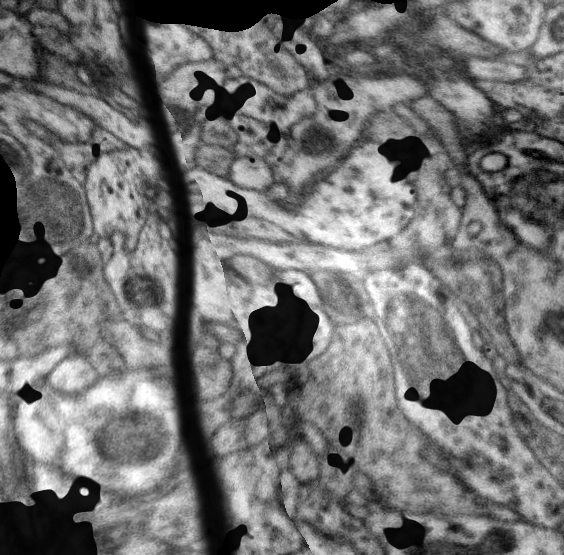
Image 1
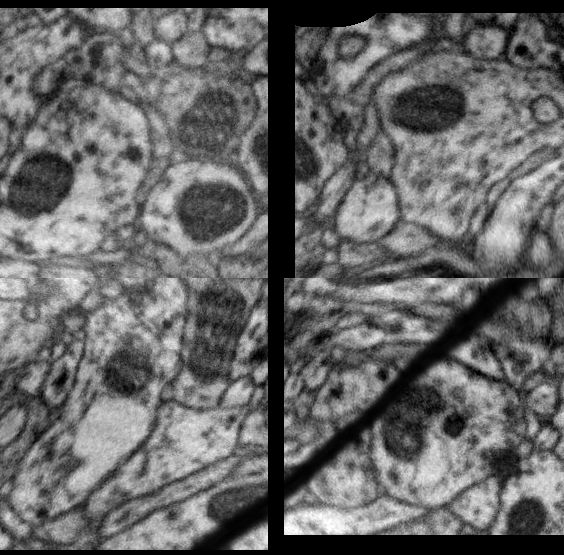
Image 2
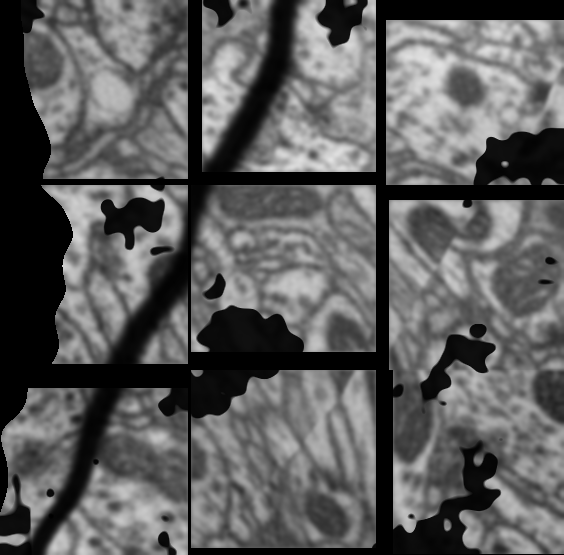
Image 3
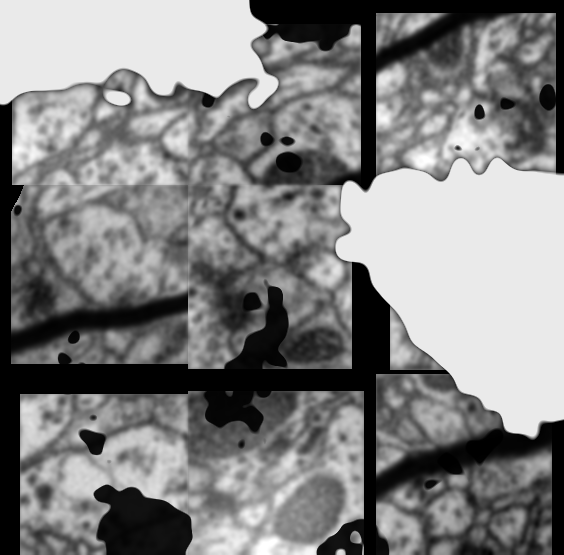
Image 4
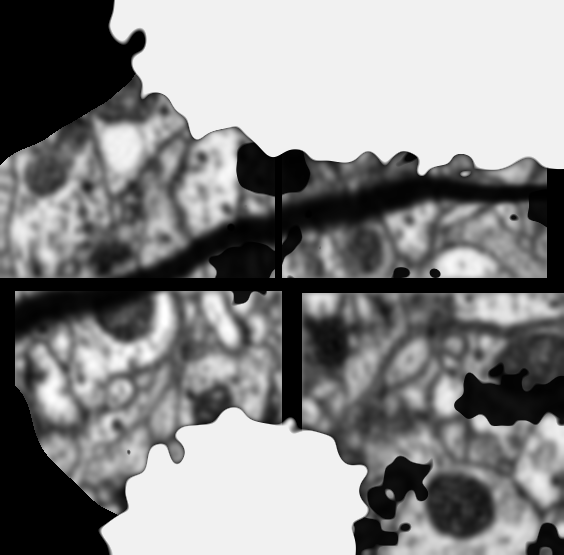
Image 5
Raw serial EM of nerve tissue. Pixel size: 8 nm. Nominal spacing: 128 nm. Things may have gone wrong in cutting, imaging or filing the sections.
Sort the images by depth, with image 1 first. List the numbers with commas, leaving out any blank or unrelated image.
1, 5, 3, 2, 4

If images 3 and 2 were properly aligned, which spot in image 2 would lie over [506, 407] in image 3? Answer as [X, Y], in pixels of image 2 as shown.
[443, 167]

